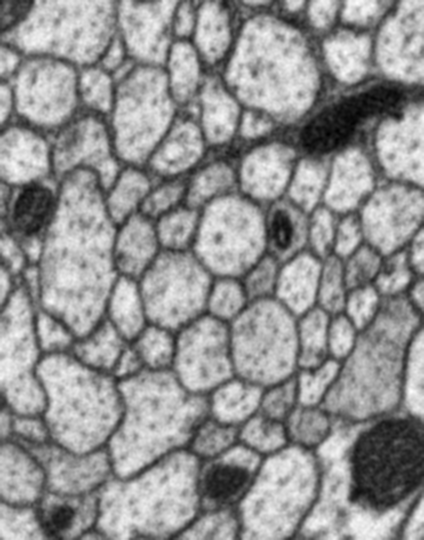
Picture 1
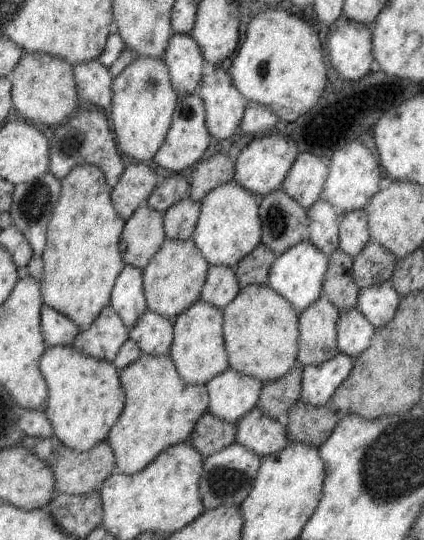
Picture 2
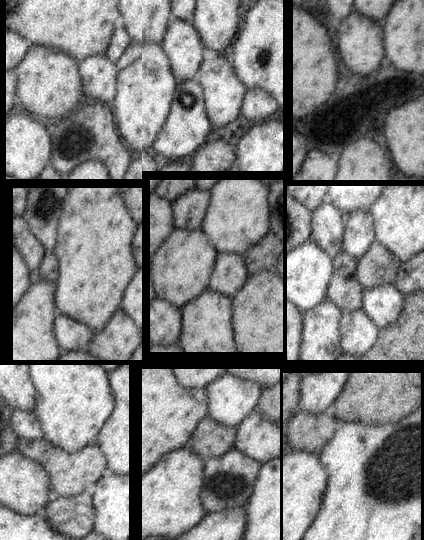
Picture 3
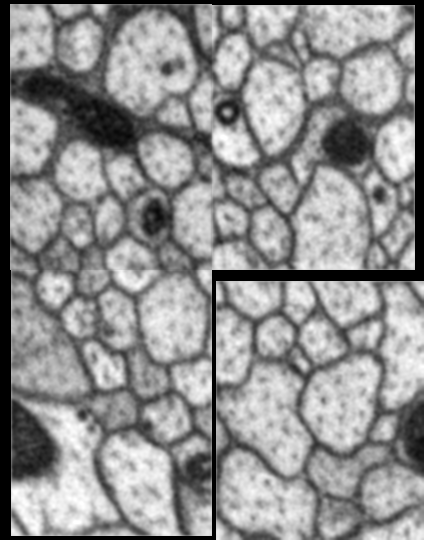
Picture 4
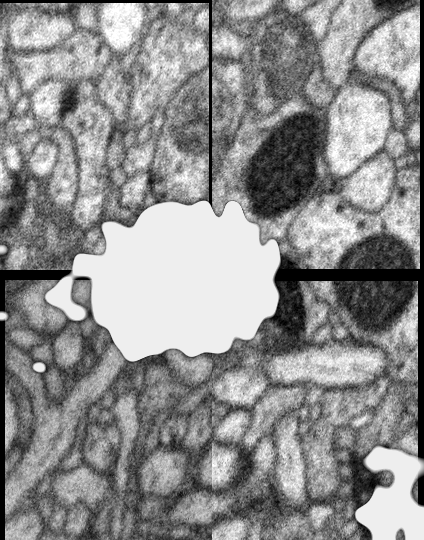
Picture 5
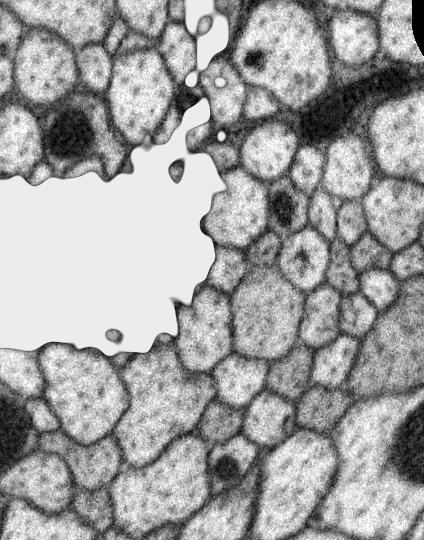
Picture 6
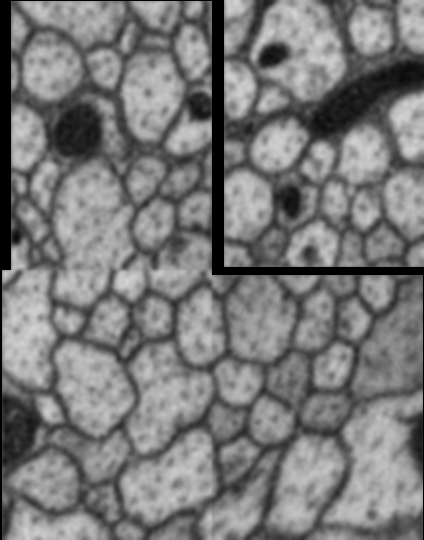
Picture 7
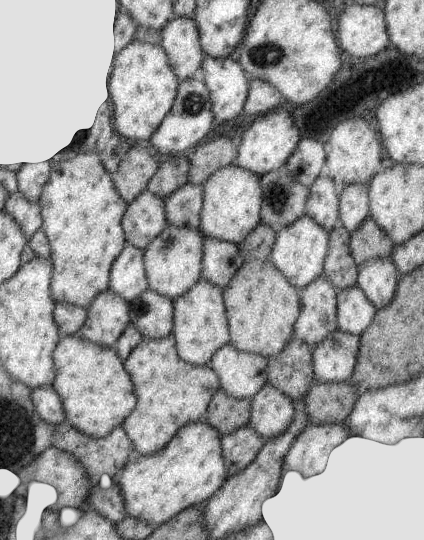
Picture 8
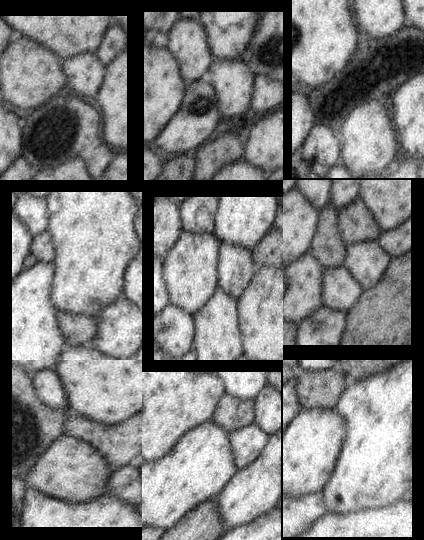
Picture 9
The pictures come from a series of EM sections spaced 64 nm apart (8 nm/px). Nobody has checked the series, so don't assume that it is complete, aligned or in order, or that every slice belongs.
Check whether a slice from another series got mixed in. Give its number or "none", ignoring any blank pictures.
5

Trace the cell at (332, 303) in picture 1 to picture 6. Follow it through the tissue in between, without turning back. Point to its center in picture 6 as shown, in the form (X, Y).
(340, 276)

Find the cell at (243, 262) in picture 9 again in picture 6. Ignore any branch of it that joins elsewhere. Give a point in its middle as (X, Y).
(228, 266)

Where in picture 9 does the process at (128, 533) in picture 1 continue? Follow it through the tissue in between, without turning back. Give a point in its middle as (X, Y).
(194, 470)

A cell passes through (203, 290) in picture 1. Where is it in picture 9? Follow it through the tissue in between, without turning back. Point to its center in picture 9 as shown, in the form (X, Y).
(191, 275)

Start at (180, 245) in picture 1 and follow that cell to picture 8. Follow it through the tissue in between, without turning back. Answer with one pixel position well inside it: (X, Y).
(183, 207)

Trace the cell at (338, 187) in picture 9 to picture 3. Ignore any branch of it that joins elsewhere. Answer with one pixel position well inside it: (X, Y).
(359, 233)

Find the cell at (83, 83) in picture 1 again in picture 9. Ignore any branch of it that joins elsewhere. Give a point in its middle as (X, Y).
(84, 72)

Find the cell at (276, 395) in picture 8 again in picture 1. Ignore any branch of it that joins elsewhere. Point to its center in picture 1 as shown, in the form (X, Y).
(266, 436)

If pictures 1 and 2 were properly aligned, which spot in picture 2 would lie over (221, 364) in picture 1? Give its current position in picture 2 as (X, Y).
(215, 357)

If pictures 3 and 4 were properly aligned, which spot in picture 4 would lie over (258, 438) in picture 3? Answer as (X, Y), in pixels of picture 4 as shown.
(172, 424)

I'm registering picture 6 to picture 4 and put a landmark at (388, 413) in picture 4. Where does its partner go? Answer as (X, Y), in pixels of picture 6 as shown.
(33, 403)

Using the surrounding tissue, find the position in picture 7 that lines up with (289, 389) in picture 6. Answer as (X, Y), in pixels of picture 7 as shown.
(287, 397)

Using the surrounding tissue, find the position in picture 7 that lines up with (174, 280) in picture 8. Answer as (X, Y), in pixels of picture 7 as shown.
(176, 279)

